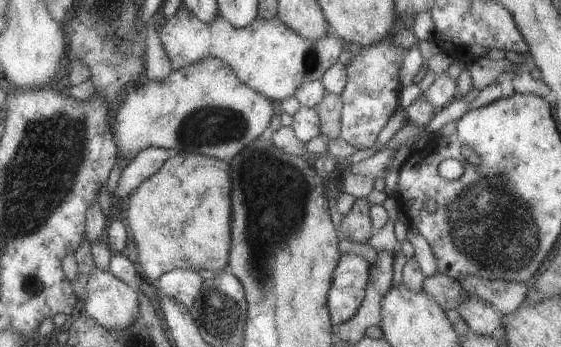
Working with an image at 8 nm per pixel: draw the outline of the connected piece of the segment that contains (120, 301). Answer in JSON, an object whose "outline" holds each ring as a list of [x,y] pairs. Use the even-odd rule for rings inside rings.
{"outline":[[[94,268],[81,310],[107,330],[124,329],[139,315],[139,294],[112,271]]]}

